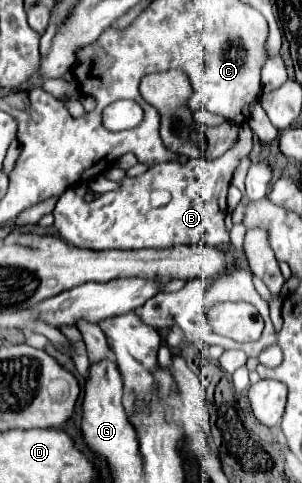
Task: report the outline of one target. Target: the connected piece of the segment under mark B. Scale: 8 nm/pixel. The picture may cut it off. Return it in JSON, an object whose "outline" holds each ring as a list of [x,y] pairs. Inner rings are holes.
{"outline":[[[248,123],[238,127],[238,141],[218,159],[190,159],[186,163],[158,163],[146,173],[138,175],[136,179],[122,179],[122,187],[118,191],[102,193],[94,201],[86,203],[83,199],[83,185],[79,183],[69,187],[60,197],[54,207],[54,227],[58,229],[60,237],[76,247],[86,247],[94,251],[102,249],[168,249],[174,245],[196,245],[208,243],[218,249],[230,247],[230,231],[224,223],[226,219],[226,193],[232,181],[236,167],[240,165],[242,157],[248,157],[252,151],[252,129]],[[172,197],[170,203],[162,207],[154,207],[154,201],[162,201]]]}

